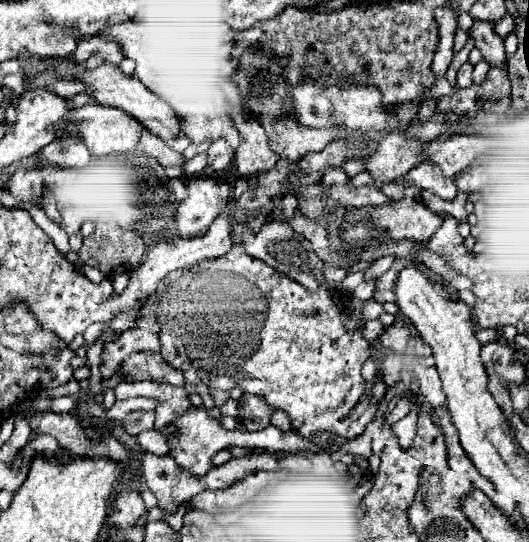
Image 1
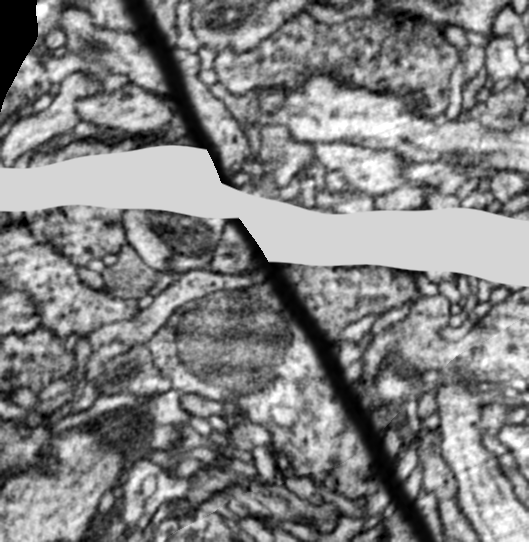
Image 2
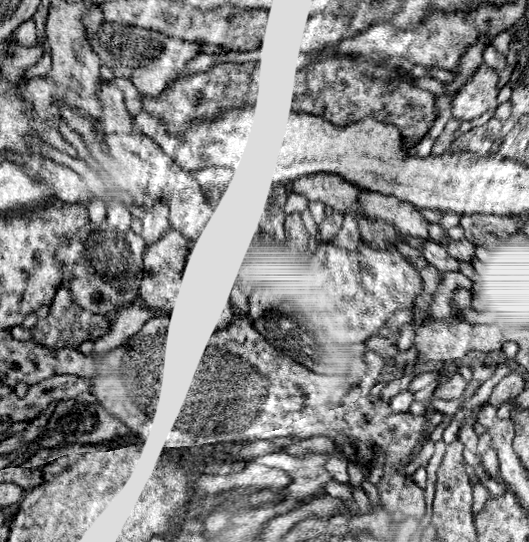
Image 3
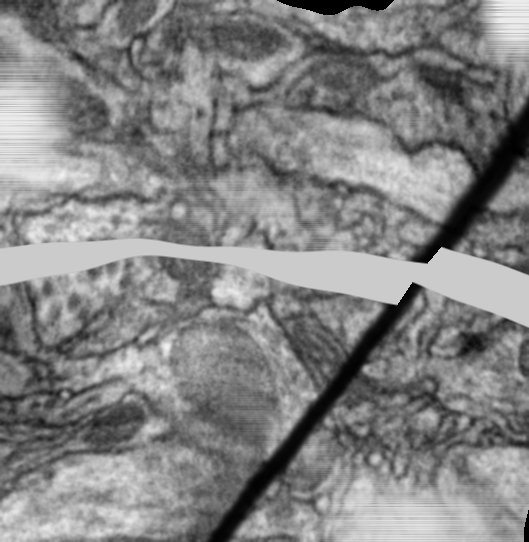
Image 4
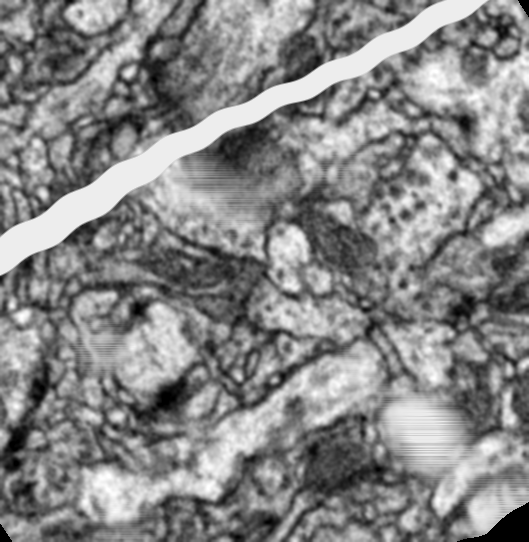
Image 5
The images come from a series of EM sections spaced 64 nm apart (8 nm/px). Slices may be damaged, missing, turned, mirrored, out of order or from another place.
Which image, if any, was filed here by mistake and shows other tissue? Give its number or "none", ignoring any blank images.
none

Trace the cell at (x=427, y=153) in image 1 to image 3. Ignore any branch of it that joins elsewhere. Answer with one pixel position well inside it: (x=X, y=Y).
(x=406, y=219)

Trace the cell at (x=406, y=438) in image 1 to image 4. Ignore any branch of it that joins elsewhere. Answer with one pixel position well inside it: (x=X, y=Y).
(x=409, y=482)

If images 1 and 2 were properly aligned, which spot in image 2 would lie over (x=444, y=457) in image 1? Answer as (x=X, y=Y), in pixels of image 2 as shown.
(x=436, y=516)

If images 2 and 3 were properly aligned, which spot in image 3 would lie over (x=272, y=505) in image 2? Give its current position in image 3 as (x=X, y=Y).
(x=322, y=522)

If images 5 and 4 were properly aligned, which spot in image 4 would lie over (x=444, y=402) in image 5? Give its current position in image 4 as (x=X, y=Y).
(x=203, y=52)

